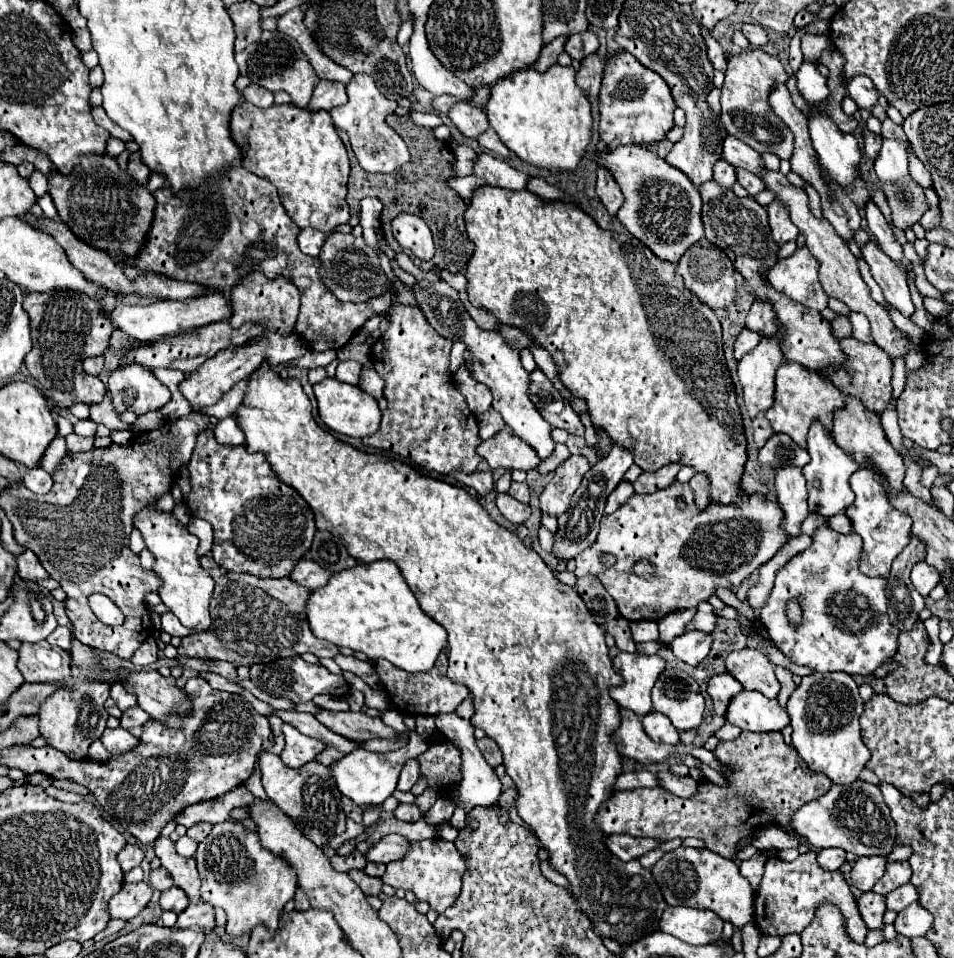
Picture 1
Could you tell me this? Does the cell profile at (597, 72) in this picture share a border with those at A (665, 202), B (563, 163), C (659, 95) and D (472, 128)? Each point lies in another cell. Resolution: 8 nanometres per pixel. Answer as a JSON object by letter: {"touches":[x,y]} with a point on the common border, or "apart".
{"A":"apart","B":{"touches":[579,86]},"C":{"touches":[602,79]},"D":"apart"}

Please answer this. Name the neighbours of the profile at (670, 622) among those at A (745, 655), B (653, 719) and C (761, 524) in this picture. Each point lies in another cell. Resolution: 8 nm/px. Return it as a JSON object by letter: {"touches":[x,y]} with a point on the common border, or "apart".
{"A":"apart","B":"apart","C":{"touches":[677,610]}}

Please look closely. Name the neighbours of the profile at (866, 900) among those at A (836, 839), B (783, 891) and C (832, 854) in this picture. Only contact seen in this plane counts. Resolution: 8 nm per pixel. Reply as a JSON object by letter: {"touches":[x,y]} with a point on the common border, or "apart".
{"A":"apart","B":{"touches":[860,915]},"C":"apart"}

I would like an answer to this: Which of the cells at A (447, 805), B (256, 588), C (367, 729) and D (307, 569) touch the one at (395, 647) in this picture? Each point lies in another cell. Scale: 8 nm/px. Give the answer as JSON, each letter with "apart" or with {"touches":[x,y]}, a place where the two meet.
{"A":"apart","B":{"touches":[311,628]},"C":"apart","D":{"touches":[324,585]}}

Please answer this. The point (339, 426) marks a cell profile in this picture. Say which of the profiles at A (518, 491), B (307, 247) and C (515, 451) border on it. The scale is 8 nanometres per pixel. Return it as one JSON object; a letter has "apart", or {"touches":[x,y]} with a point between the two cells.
{"A":"apart","B":"apart","C":"apart"}

